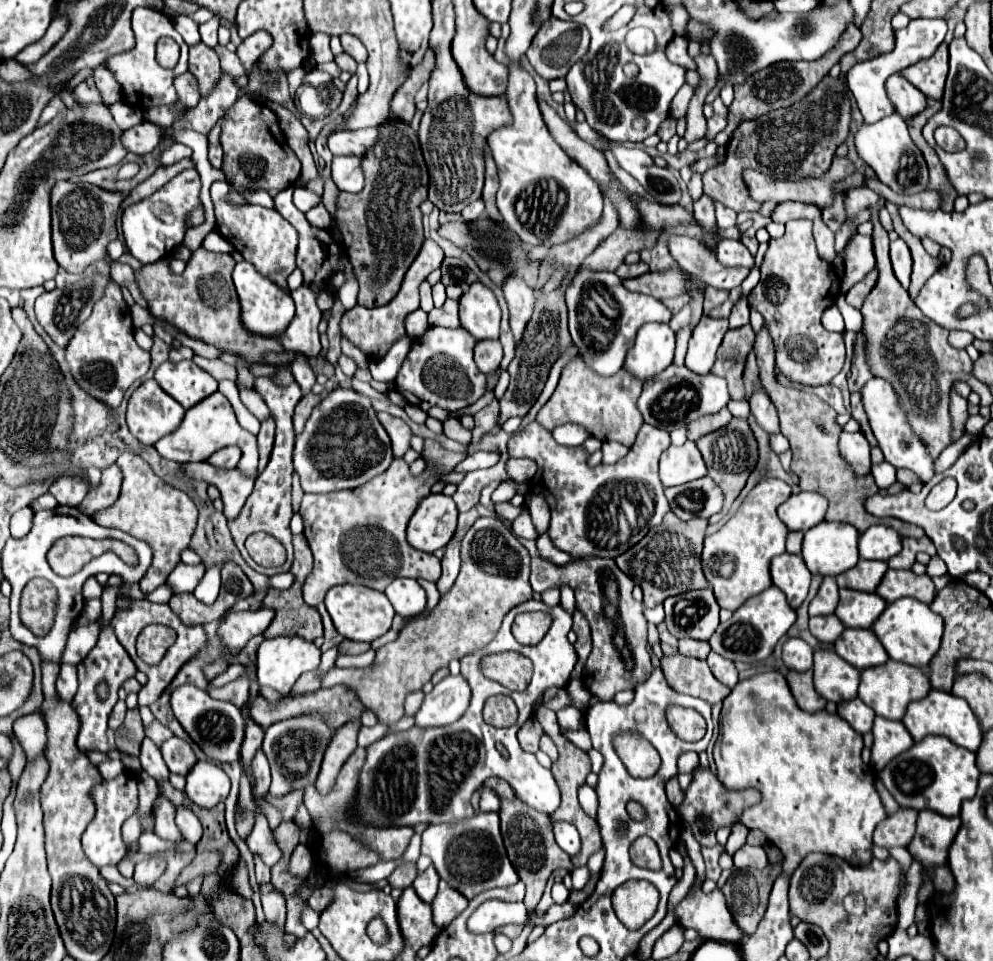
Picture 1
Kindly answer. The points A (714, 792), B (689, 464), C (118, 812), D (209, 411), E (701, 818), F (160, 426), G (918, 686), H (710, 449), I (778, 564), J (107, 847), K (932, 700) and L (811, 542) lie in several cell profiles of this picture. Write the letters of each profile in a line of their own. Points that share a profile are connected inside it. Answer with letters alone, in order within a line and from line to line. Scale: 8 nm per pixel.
A E
B
C J
D
F
G
H
I
K
L

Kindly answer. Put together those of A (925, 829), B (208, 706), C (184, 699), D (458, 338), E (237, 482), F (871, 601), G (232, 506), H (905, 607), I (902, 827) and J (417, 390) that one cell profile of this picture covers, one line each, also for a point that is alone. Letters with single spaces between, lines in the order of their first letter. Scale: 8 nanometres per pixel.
A
B C
D J
E G
F
H
I

